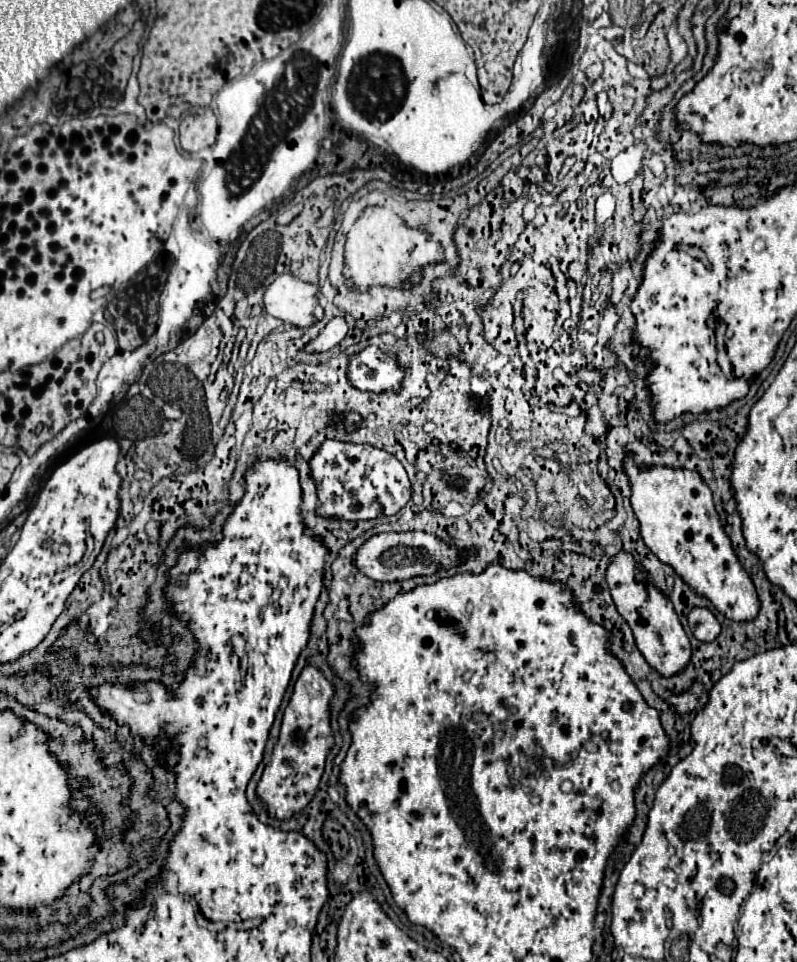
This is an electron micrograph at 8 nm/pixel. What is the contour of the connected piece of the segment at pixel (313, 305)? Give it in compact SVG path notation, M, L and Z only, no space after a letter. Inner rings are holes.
M292 275L276 277L264 293L264 307L268 315L292 323L298 327L308 327L324 315L324 309L316 299L316 285L308 285Z

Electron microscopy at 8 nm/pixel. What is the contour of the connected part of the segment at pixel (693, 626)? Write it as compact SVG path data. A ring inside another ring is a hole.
M694 607L688 613L688 625L690 631L698 641L714 641L720 633L720 623L714 617L714 613L706 607Z

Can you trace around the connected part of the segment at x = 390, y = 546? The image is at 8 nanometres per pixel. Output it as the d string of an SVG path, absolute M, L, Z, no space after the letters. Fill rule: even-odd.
M422 531L378 533L366 539L354 553L356 569L360 569L366 577L374 581L400 581L400 579L410 579L414 575L430 575L438 567L450 569L456 563L458 563L458 549Z

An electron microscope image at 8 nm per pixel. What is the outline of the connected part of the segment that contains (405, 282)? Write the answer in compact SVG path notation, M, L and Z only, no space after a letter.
M366 207L346 235L342 273L344 283L352 291L368 291L376 285L390 289L412 289L422 281L422 271L426 265L442 261L446 261L444 249L430 241L428 233L408 227L402 217L384 207Z

